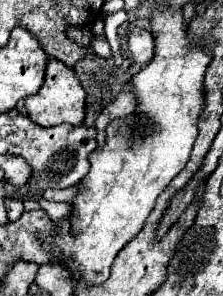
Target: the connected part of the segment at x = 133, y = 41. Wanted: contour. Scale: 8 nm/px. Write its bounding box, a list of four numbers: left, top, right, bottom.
[127,28,153,64]

